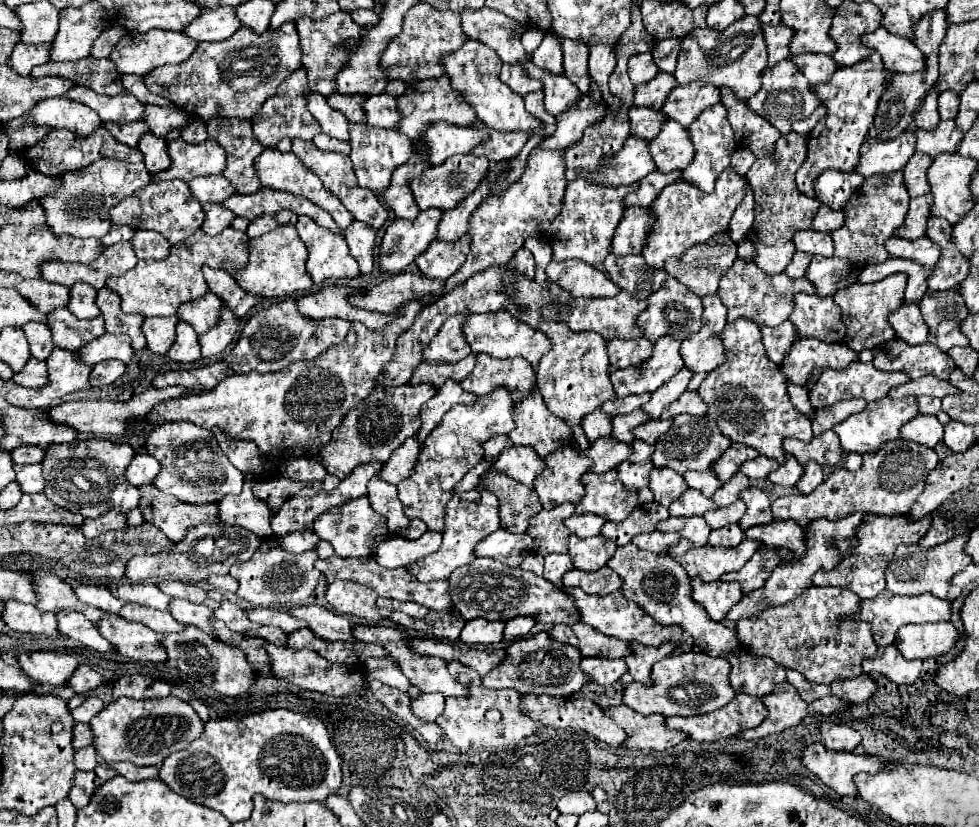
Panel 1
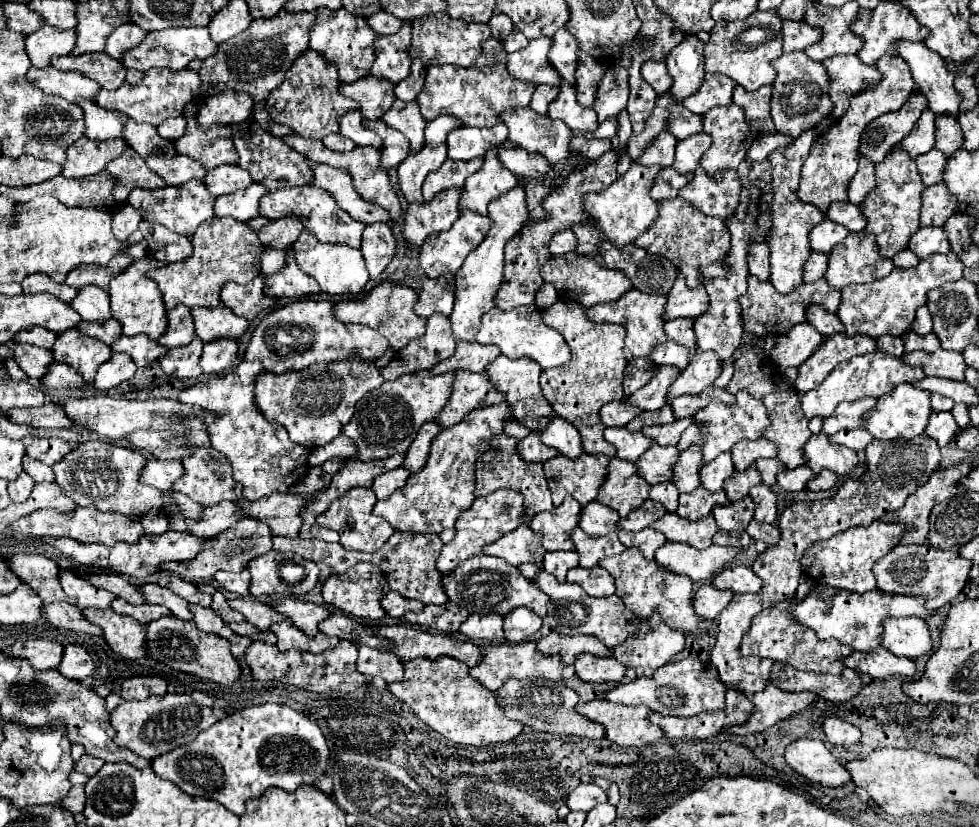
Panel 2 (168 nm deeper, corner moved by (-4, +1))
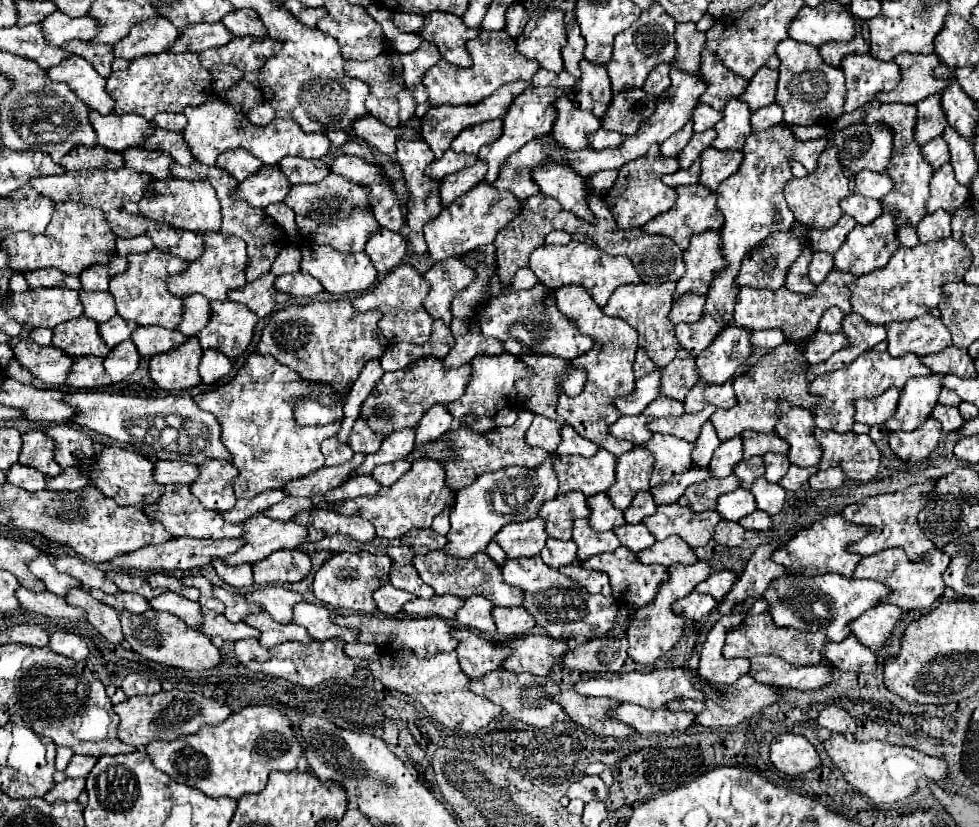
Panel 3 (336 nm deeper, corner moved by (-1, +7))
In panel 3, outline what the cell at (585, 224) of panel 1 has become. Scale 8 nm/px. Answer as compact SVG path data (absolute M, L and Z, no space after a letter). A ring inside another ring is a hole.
M652 144L652 148L642 158L624 164L618 170L618 180L614 184L614 190L610 192L612 202L616 200L616 194L618 194L618 218L616 218L618 228L622 228L622 230L642 228L646 222L650 222L658 214L670 210L674 206L678 194L676 194L676 188L668 188L660 178L664 174L676 172L678 168L680 168L678 158L660 156L660 144L658 146ZM620 200L622 200L622 206L620 206Z

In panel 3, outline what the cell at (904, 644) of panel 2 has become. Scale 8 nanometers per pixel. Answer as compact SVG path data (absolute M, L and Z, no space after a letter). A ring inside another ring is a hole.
M878 604L876 608L870 608L852 620L852 636L856 636L856 640L866 648L878 650L878 646L882 646L892 636L892 630L900 616L900 608L892 604Z

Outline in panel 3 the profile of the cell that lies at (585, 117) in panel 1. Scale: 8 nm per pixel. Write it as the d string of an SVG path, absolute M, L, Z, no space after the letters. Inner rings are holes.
M652 4L652 8L642 10L640 18L624 32L620 32L614 40L614 54L612 60L606 64L608 76L612 80L612 92L622 92L628 88L642 88L646 82L648 72L662 62L672 62L676 54L676 40L674 40L674 26L676 22L672 16L664 12L660 4Z

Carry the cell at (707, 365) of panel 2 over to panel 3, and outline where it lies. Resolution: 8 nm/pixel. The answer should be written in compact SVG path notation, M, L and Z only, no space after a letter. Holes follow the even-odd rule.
M736 324L724 328L724 332L720 332L720 336L704 352L700 352L700 356L696 356L702 382L730 382L752 356L754 346L750 334L750 328L740 328Z

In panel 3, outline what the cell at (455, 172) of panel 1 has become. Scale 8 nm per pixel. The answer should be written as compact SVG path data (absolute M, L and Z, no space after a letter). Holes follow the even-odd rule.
M448 150L448 152L444 152L442 158L434 160L426 168L426 174L434 180L442 180L448 174L454 174L454 172L466 168L466 166L472 166L476 160L478 160L476 154L456 154L454 150Z

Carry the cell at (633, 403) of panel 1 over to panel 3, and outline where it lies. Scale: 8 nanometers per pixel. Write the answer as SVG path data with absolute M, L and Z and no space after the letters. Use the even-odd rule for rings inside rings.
M680 348L676 358L666 368L662 368L662 394L674 400L684 400L696 382L700 382L700 374L696 372L696 358Z

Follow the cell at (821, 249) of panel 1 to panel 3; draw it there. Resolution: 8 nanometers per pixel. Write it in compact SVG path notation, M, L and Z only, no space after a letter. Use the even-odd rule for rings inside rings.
M842 216L840 222L826 230L826 232L818 232L818 230L810 230L810 240L812 240L812 248L814 250L822 250L828 254L834 254L836 250L840 250L840 246L846 240L846 234L856 226L856 220L852 220L852 216Z

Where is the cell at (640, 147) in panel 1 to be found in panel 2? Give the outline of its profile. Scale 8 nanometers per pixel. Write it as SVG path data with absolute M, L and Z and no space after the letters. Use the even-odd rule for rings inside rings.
M663 132L647 150L643 150L643 154L635 162L641 166L671 166L675 158L675 144L677 138L673 138L669 132Z

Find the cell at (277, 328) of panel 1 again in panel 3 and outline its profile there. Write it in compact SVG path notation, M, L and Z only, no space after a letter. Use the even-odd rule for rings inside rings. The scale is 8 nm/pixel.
M324 300L306 306L288 306L274 316L264 328L258 354L274 356L280 364L296 370L302 378L326 382L338 392L348 392L362 372L364 364L382 358L388 340L378 328L380 312L356 312L350 300Z

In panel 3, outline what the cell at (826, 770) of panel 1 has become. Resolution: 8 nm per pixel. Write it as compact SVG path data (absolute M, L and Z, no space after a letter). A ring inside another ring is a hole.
M780 734L770 744L770 762L784 774L804 774L820 766L820 756L804 736Z

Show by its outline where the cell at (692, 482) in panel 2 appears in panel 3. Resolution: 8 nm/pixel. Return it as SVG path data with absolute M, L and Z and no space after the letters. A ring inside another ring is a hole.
M708 420L696 440L696 448L692 452L692 460L696 468L706 468L710 464L710 458L714 454L714 450L720 446L720 438L716 436L716 430L712 428L712 422Z

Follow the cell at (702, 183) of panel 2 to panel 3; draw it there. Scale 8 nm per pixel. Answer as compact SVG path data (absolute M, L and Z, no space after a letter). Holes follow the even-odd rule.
M706 148L702 152L702 176L700 176L700 182L704 186L716 190L722 180L732 176L740 168L740 160L742 160L742 152Z

